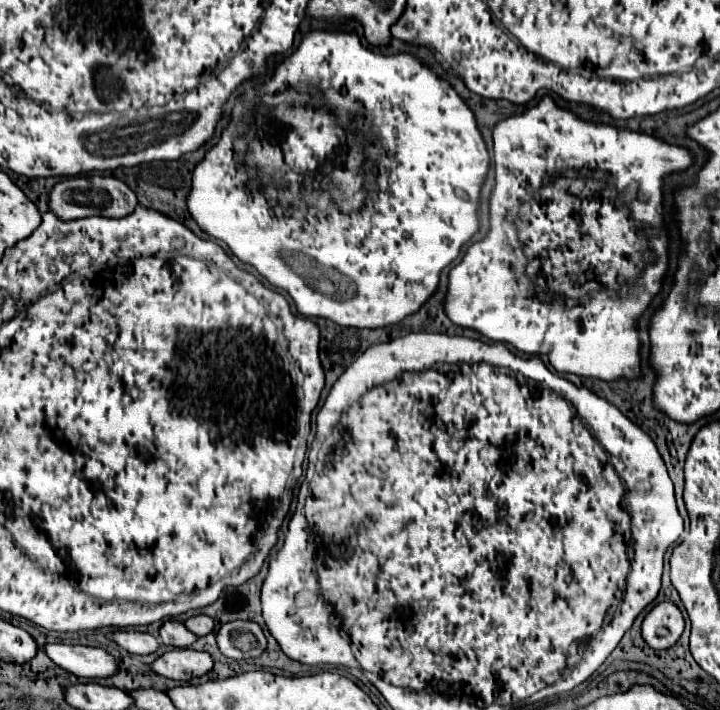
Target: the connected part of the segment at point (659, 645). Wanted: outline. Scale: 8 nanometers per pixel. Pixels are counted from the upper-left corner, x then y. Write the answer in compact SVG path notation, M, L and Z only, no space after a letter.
M671 601L657 603L643 619L643 639L651 649L669 649L683 633L681 609Z

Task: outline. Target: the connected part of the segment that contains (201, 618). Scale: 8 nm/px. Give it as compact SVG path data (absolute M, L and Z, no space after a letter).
M195 615L195 617L189 617L185 621L187 629L193 631L197 637L203 637L203 635L209 635L213 629L215 629L215 621L207 615Z

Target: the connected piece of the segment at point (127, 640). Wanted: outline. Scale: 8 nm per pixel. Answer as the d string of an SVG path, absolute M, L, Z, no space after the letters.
M115 631L113 633L113 641L117 645L121 645L123 649L127 649L129 653L137 653L137 655L149 655L155 653L159 649L159 641L149 635L149 633L141 633L141 631Z

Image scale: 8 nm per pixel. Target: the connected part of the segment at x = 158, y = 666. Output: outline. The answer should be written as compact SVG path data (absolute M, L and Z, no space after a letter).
M175 649L165 655L161 655L153 663L155 673L177 679L177 681L189 681L195 677L203 677L213 669L213 659L205 651L195 649Z

